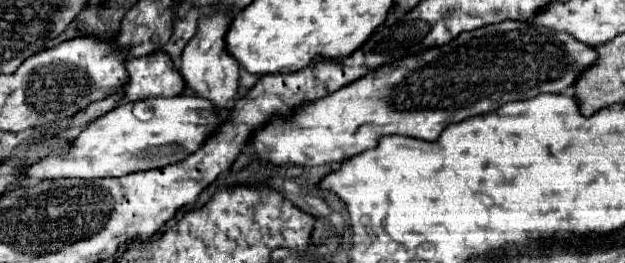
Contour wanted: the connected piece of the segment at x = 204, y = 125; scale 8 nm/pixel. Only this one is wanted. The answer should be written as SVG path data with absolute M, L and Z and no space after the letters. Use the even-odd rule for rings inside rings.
M180 95L170 99L148 99L150 117L140 119L134 115L136 103L124 103L92 121L82 133L70 141L68 153L50 155L34 165L24 167L28 179L96 179L96 177L122 177L136 171L160 169L174 161L192 155L212 133L222 119L214 113L208 99L194 99L194 95Z

